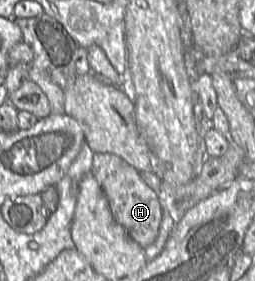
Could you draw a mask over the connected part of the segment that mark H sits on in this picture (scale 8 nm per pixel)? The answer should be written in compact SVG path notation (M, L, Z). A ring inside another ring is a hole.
M94 153L90 173L105 194L113 218L142 248L151 245L159 232L163 208L157 194L141 179L140 172L110 153Z

